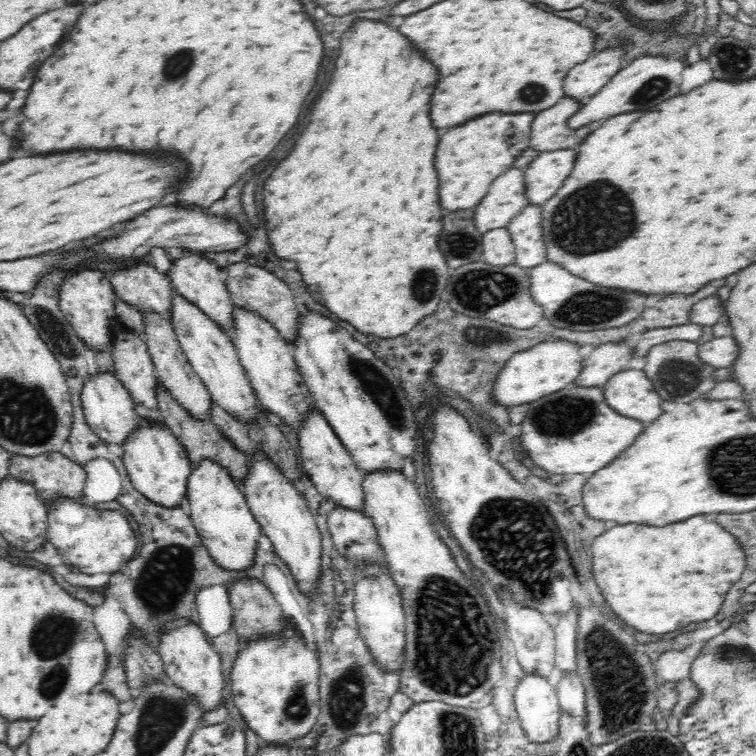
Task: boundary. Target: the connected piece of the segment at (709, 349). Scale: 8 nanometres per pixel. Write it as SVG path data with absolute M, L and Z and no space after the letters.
M733 335L716 337L701 346L701 357L717 368L733 366L740 353L741 346Z

